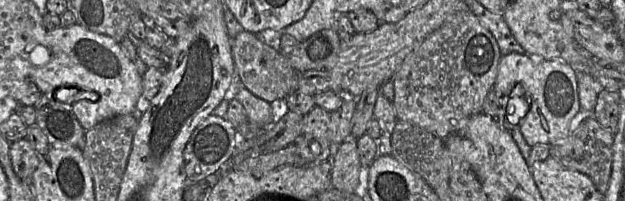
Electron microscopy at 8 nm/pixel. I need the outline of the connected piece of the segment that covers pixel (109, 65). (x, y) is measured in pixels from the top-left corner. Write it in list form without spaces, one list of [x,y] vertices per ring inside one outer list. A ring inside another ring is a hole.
[[[75,23],[69,27],[58,27],[44,30],[43,36],[37,42],[30,43],[30,50],[36,46],[46,46],[50,51],[50,60],[45,65],[30,67],[29,80],[33,81],[44,93],[56,92],[56,98],[72,100],[72,112],[85,130],[118,115],[132,114],[137,103],[142,102],[142,76],[134,63],[121,49],[120,44],[108,35],[90,31]],[[92,91],[97,94],[96,100],[77,99],[77,92]]]

